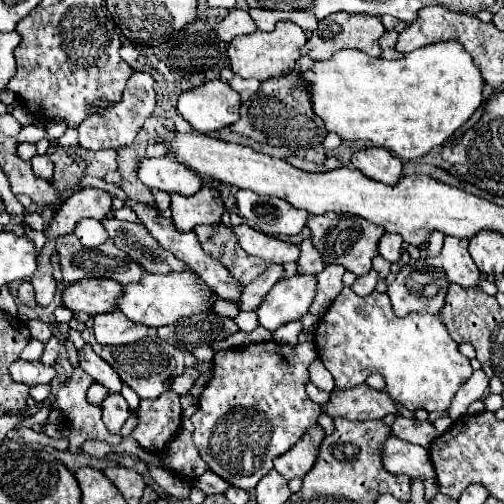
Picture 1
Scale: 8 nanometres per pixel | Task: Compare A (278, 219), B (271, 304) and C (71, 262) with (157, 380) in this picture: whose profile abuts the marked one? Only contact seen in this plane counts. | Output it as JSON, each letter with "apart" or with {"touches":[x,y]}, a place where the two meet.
{"A":"apart","B":"apart","C":"apart"}

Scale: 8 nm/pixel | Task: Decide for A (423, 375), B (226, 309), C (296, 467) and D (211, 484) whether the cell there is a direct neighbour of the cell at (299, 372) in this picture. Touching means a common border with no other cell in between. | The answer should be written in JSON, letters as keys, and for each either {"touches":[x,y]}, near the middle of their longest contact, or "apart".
{"A":{"touches":[314,348]},"B":"apart","C":{"touches":[292,447]},"D":{"touches":[219,476]}}

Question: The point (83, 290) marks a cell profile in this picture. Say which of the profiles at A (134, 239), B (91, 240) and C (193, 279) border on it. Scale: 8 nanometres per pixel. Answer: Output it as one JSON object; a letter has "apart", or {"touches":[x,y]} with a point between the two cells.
{"A":"apart","B":"apart","C":{"touches":[120,297]}}

